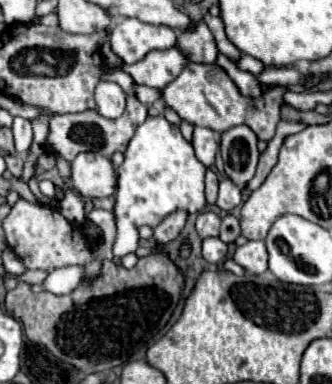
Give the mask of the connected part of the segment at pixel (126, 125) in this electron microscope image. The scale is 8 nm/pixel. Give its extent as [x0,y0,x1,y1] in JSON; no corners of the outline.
[48,96,148,162]

